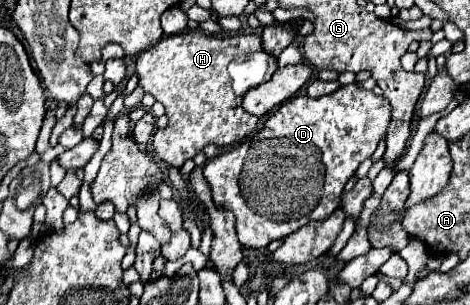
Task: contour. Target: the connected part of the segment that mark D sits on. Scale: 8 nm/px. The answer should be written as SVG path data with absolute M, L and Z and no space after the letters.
M349 84L349 86L341 86L337 92L329 94L329 96L321 96L321 98L309 98L309 96L295 96L291 100L287 100L285 104L281 104L269 118L267 122L263 124L263 128L259 132L255 132L253 136L245 138L239 146L211 158L205 168L203 168L203 174L211 186L211 194L213 194L213 200L217 206L223 206L227 210L231 210L235 214L235 228L237 228L237 236L239 236L239 242L243 246L249 246L249 248L263 248L267 246L271 240L275 238L285 238L287 234L299 230L301 226L305 226L307 222L311 220L323 220L329 216L329 212L337 210L339 204L341 204L341 192L343 192L343 186L347 184L347 180L355 174L355 170L359 168L359 164L365 160L365 158L371 158L371 154L377 150L377 144L381 142L381 138L385 138L387 134L387 126L391 122L391 106L389 102L383 98L383 96L375 96L371 90L361 90L357 88L355 84Z

